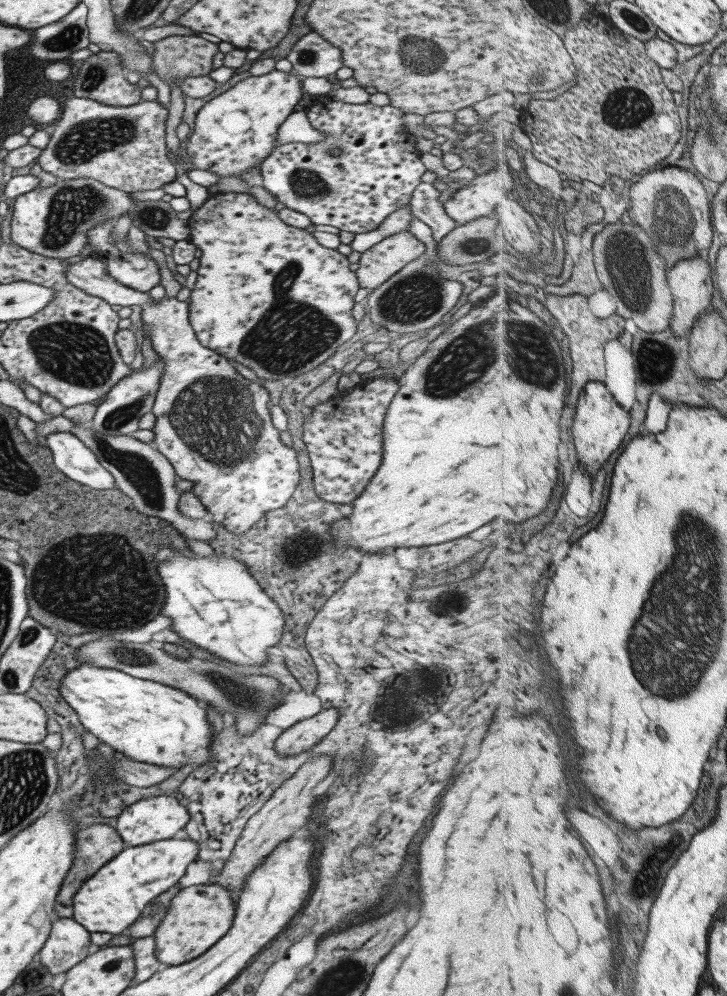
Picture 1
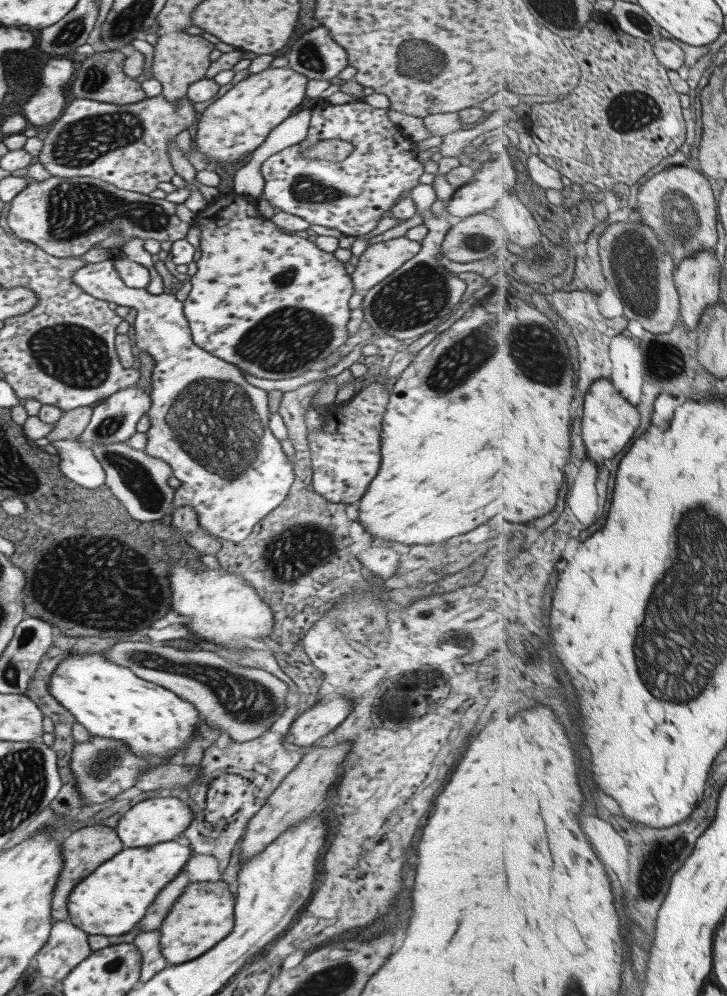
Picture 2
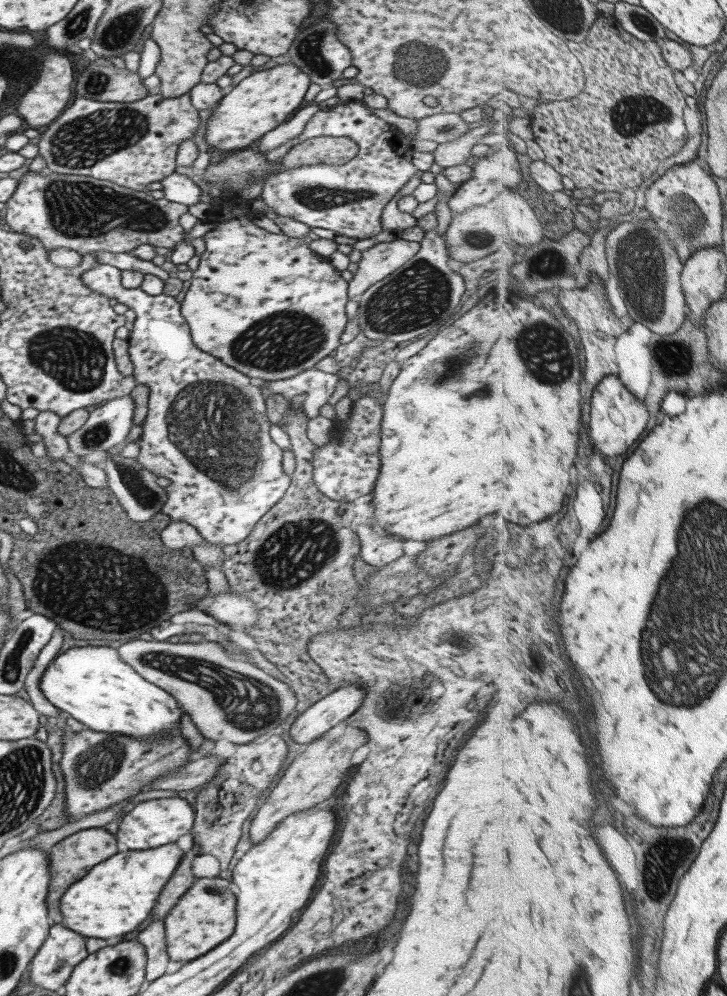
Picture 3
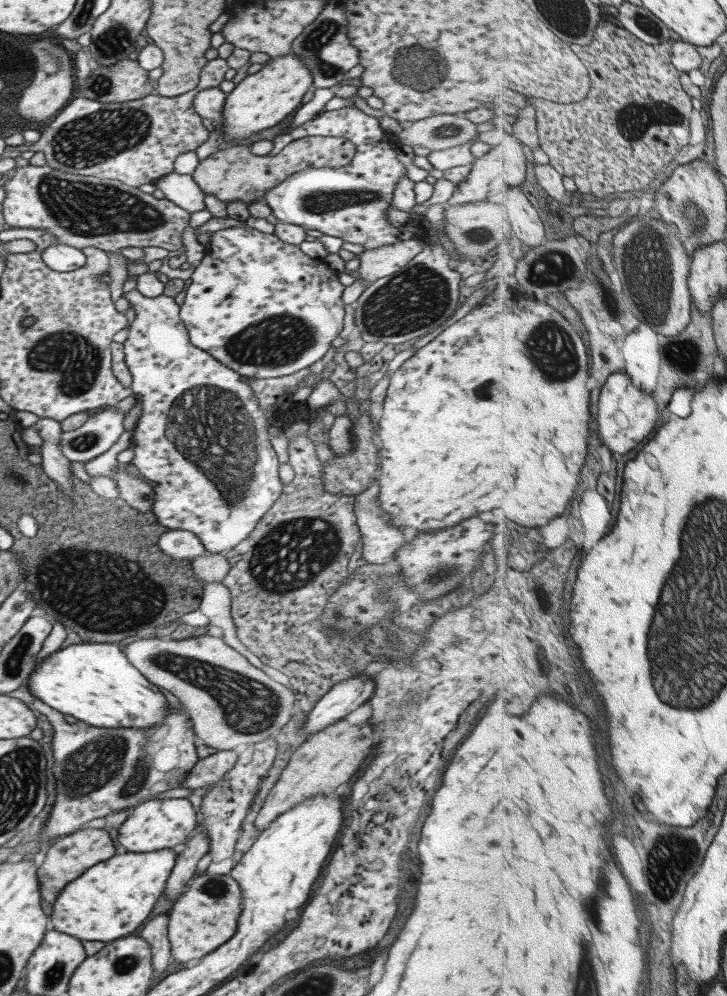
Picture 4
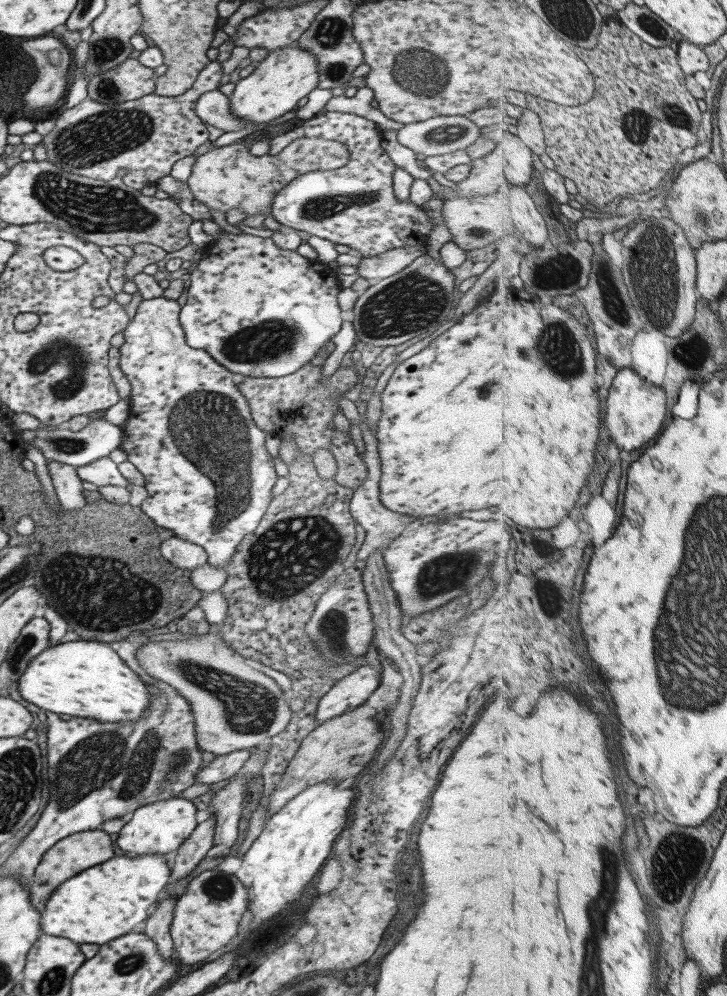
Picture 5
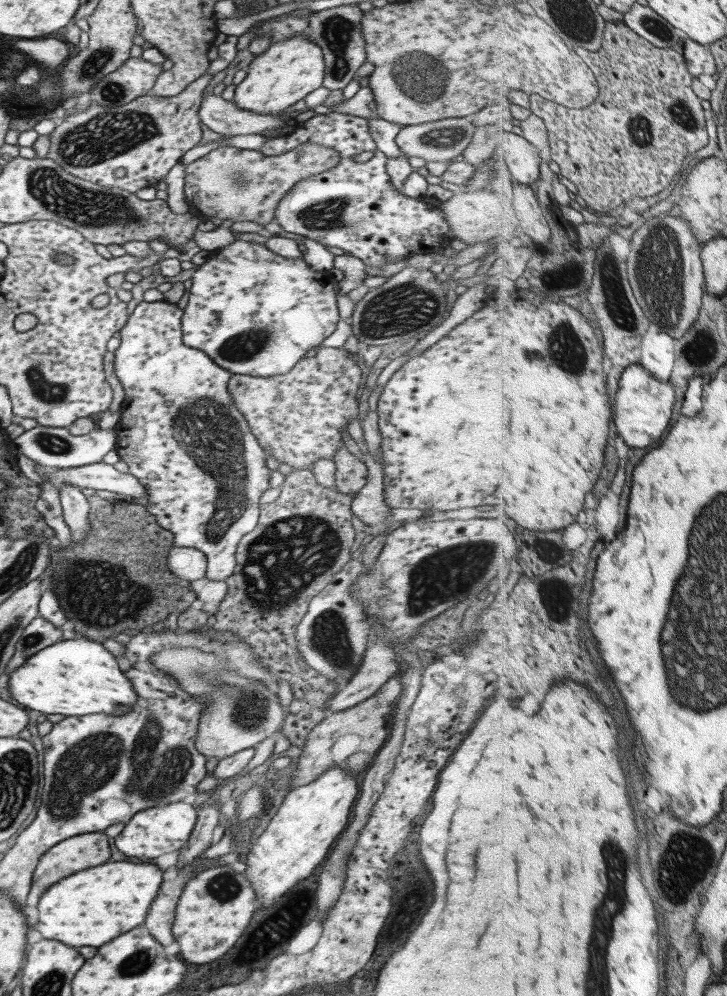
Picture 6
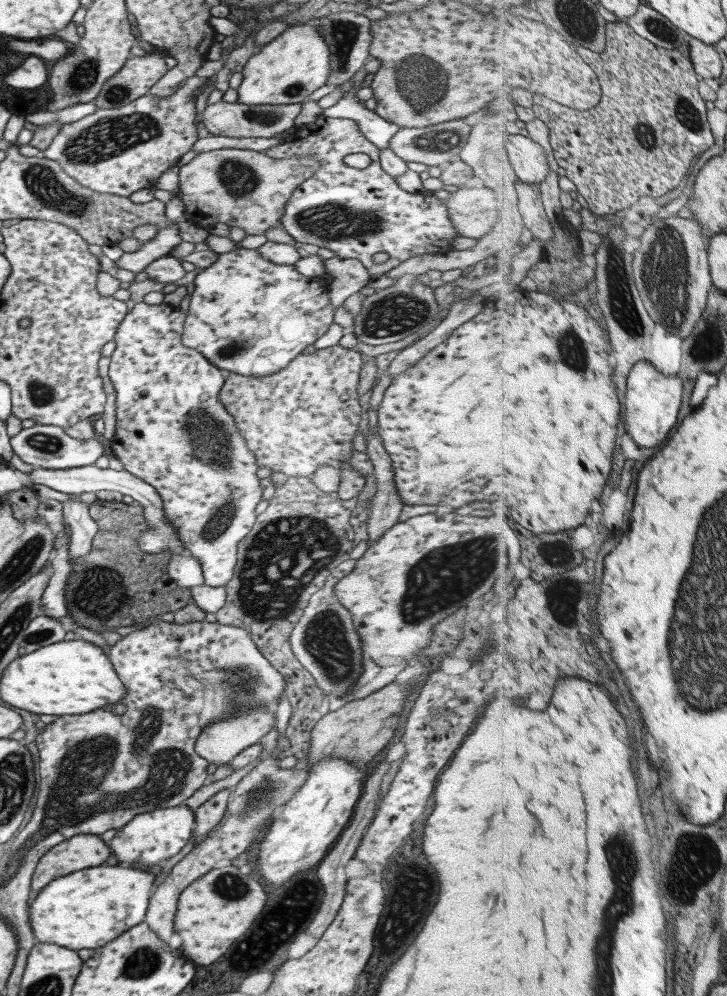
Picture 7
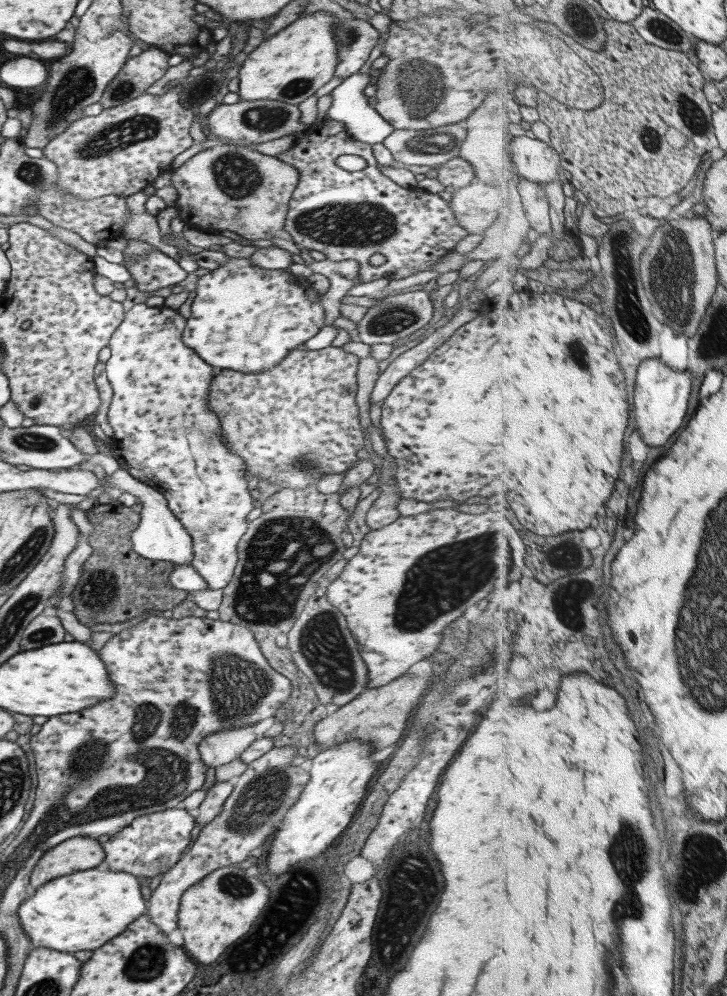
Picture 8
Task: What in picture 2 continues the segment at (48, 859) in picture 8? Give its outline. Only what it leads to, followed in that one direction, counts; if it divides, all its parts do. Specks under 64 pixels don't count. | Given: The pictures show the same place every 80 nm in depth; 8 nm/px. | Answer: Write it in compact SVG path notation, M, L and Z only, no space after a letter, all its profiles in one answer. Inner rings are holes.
M99 824L81 827L61 840L60 857L62 858L62 865L53 887L50 904L50 915L53 921L67 920L67 898L71 888L79 880L83 880L89 872L93 872L99 864L109 860L111 856L117 854L121 849L121 841L112 827Z

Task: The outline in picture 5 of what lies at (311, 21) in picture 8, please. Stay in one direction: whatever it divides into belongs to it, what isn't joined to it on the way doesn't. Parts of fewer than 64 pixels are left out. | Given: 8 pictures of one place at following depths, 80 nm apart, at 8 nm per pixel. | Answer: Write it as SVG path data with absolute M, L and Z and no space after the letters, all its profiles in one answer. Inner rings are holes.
M294 43L272 51L260 60L250 75L239 79L228 96L229 108L244 121L265 127L267 124L290 116L299 101L309 94L318 83L318 68L314 54Z

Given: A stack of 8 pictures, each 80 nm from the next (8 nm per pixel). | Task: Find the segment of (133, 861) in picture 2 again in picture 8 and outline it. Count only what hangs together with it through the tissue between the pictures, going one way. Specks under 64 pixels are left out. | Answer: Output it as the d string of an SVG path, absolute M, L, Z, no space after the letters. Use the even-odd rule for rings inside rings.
M96 867L53 878L38 886L33 894L25 898L21 906L17 908L21 930L34 948L42 946L67 953L81 950L92 951L116 937L129 923L145 912L147 902L141 898L140 881L125 871L98 870Z

